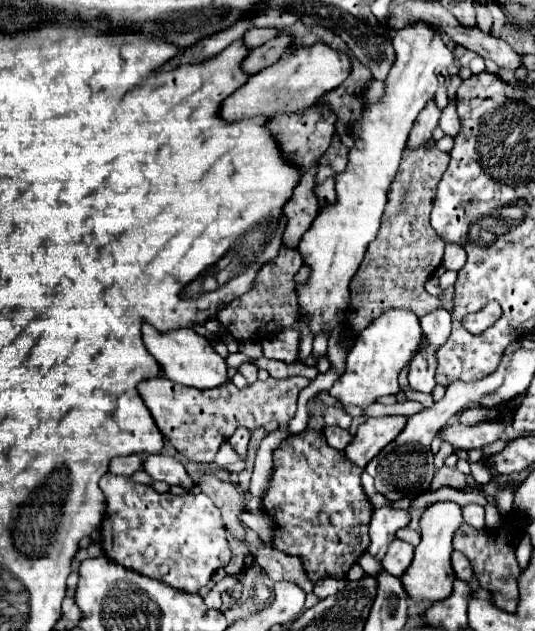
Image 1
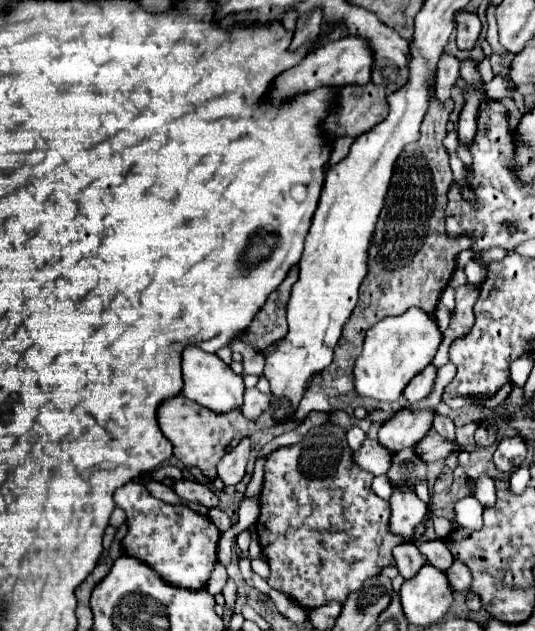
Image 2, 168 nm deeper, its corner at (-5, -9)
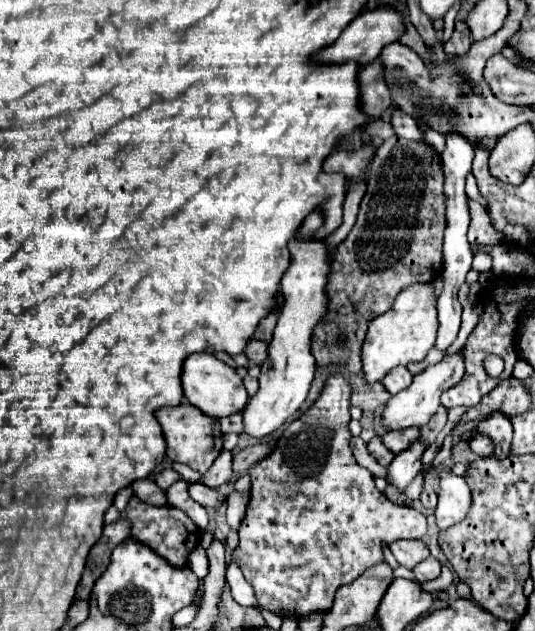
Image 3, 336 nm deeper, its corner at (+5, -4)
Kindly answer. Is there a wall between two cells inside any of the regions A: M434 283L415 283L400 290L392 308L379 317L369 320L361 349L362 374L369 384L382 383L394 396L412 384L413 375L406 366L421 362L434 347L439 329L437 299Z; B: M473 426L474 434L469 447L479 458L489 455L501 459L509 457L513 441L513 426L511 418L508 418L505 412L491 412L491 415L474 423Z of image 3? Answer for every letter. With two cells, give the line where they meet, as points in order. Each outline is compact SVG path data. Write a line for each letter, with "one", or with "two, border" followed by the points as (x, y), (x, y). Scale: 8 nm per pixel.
A: two, border (405, 366), (394, 366), (380, 381)
B: two, border (474, 432), (481, 432), (490, 437), (493, 445), (493, 454)

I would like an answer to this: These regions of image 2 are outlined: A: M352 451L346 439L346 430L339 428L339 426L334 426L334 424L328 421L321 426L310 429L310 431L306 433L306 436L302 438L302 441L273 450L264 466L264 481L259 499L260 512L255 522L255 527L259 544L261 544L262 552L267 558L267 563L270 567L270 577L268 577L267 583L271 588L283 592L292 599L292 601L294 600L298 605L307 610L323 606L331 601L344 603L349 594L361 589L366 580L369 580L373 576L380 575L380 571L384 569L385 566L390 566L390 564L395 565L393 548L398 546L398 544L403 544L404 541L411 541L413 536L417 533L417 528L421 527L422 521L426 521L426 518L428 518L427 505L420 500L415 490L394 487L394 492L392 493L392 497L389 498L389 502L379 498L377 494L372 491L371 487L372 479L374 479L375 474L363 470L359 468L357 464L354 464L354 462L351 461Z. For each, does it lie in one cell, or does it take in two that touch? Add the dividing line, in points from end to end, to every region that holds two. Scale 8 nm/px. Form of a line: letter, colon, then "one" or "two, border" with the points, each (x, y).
A: two, border (389, 502), (390, 514), (387, 528), (391, 533), (404, 540)

